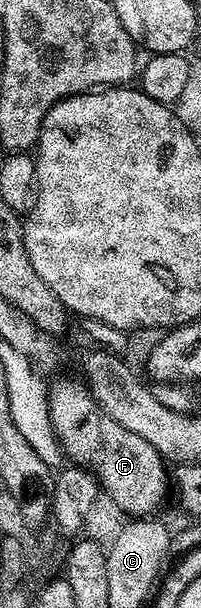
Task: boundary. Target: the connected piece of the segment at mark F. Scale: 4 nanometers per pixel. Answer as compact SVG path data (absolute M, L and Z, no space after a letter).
M56 380L48 384L48 413L52 423L52 432L60 439L65 454L72 459L69 461L76 466L87 466L107 499L115 502L125 514L132 518L148 518L159 513L156 511L163 506L164 499L167 496L169 499L170 496L170 472L169 469L164 469L166 467L164 457L154 450L154 446L150 446L150 442L146 442L146 438L126 430L121 424L114 422L114 418L100 411L100 407L96 405L96 399L78 380L77 382Z

